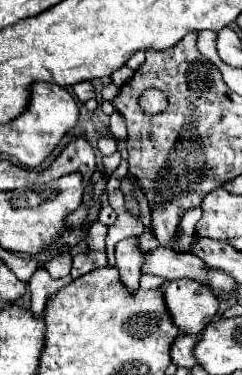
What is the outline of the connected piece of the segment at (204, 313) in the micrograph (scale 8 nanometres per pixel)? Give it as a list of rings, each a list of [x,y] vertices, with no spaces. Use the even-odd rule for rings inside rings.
[[[191,279],[171,281],[163,293],[173,321],[183,333],[199,335],[217,315],[219,299],[203,283]]]

